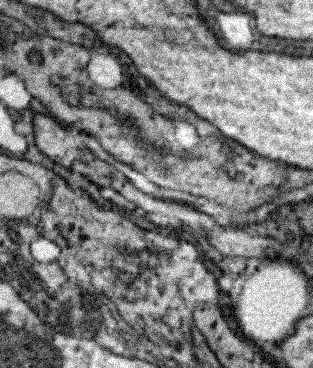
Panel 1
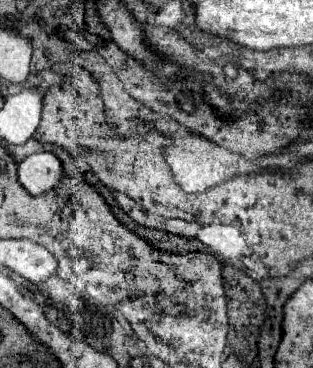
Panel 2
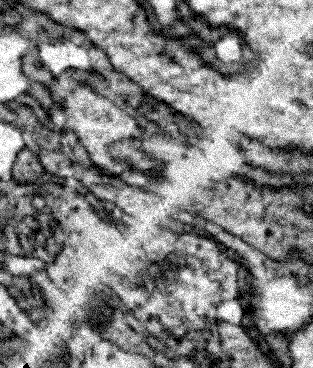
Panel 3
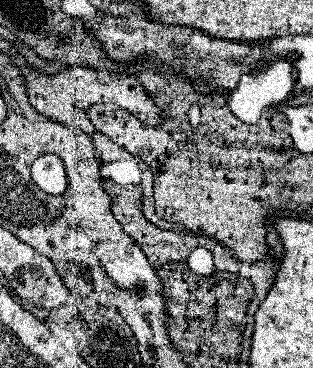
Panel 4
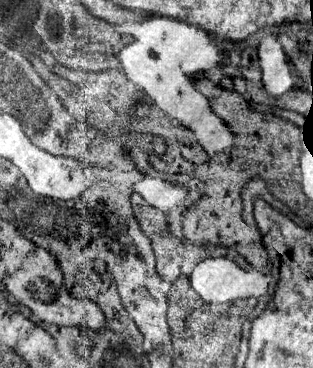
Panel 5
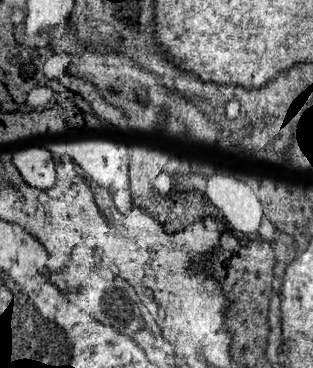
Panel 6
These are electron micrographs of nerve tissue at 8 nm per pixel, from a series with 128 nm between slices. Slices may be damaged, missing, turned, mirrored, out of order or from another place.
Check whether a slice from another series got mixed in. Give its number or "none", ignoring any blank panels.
none

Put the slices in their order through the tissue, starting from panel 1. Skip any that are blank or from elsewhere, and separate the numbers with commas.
1, 3, 2, 6, 4, 5

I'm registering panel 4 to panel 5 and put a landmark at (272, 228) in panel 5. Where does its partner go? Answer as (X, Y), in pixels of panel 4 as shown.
(281, 237)

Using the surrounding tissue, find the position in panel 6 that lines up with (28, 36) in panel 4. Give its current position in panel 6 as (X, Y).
(14, 73)

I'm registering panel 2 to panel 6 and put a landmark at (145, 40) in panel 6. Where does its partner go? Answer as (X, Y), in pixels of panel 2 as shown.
(158, 10)

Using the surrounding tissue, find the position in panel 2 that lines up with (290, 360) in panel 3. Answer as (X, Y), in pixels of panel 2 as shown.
(283, 367)

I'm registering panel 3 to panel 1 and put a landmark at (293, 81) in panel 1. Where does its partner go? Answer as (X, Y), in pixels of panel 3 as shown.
(300, 73)

